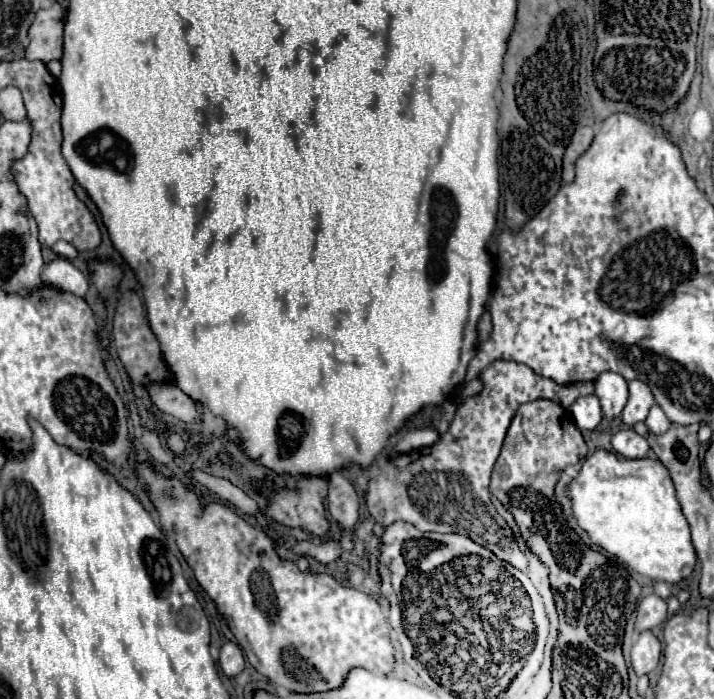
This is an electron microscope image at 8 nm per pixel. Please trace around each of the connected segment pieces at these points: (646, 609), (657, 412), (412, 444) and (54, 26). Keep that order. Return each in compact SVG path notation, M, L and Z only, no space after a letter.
M655 593L641 599L637 607L637 619L635 619L635 633L651 631L667 621L667 603L657 597Z
M653 405L651 407L651 411L649 411L649 415L647 415L647 419L645 419L645 425L649 427L649 431L651 433L657 433L657 435L661 435L661 433L665 433L667 429L669 429L669 419L667 419L667 415L663 413L663 409L659 407L659 405Z
M413 429L395 445L393 453L409 453L413 449L429 447L429 445L437 443L437 439L439 439L439 435L433 429Z
M53 3L49 9L37 13L29 29L29 47L25 59L29 61L61 61L63 55L63 9Z

